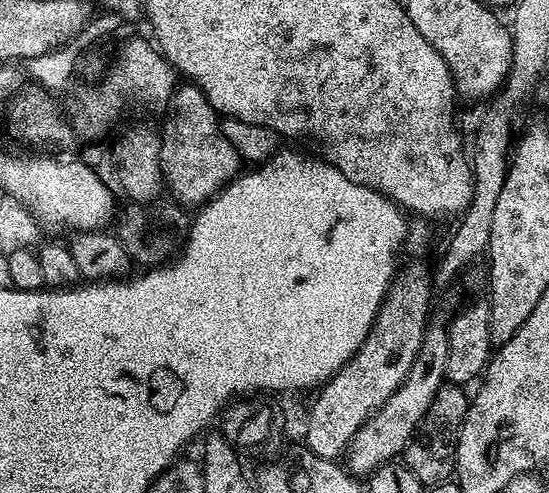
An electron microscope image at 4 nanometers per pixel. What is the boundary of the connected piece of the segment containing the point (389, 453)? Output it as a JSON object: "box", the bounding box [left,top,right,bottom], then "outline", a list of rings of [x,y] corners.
{"box":[344,324,448,475],"outline":[[[431,324],[427,328],[420,351],[404,379],[404,383],[380,406],[366,424],[360,427],[350,440],[350,448],[346,450],[344,457],[348,462],[348,468],[355,475],[369,475],[374,470],[393,462],[394,457],[403,452],[414,436],[422,417],[428,411],[432,399],[438,388],[444,384],[446,375],[446,360],[448,359],[448,329],[445,324]]]}

